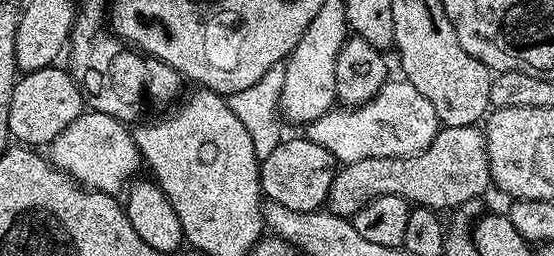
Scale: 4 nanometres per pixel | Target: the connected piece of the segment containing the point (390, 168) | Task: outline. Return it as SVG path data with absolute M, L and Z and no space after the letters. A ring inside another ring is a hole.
M451 125L439 128L438 134L416 155L407 157L369 157L368 159L356 159L355 161L345 162L335 172L332 179L332 187L326 196L325 208L331 213L353 219L356 211L372 199L380 199L380 195L396 195L403 197L410 202L411 206L423 209L442 209L455 210L464 203L481 198L481 193L486 188L491 188L490 164L486 154L486 135L478 125L465 125L464 127L452 127Z

